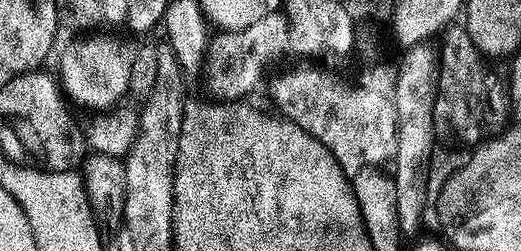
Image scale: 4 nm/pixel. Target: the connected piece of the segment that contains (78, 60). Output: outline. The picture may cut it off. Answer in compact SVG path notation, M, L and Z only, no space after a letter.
M91 34L88 38L75 38L59 54L59 74L63 77L62 89L66 95L87 105L99 106L95 108L111 108L122 94L128 93L127 84L129 82L129 72L135 59L136 47L130 46L123 38L118 38L115 34Z

